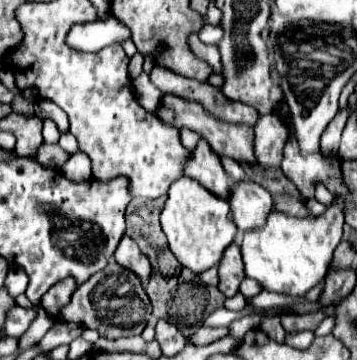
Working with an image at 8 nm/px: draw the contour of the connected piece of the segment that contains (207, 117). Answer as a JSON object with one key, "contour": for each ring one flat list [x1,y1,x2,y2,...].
{"contour":[[164,94,162,98,162,108,158,110,158,118,162,118,164,122,170,122,174,128,190,128,194,132,198,132,204,140,208,140,208,144,212,146,212,150,220,156,230,156,234,160,244,160,244,162,254,162,254,154,252,154,252,140,254,140,254,132,250,126,242,126,242,124,230,124,230,122,222,122,218,118,214,118,208,110,204,110,202,106,198,106,198,102,190,102,184,100,176,94]]}

